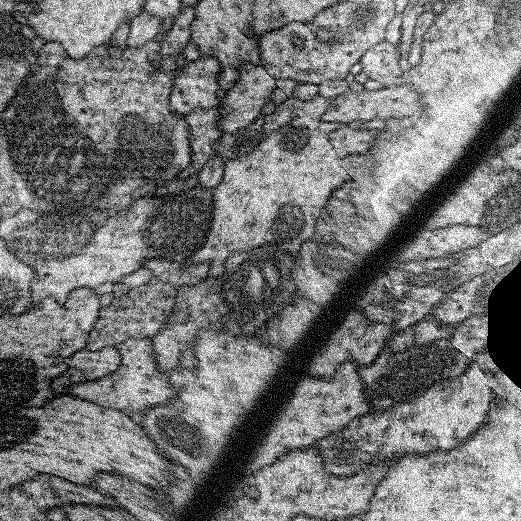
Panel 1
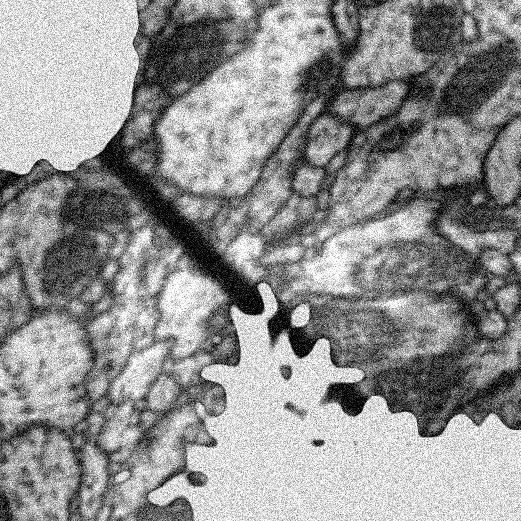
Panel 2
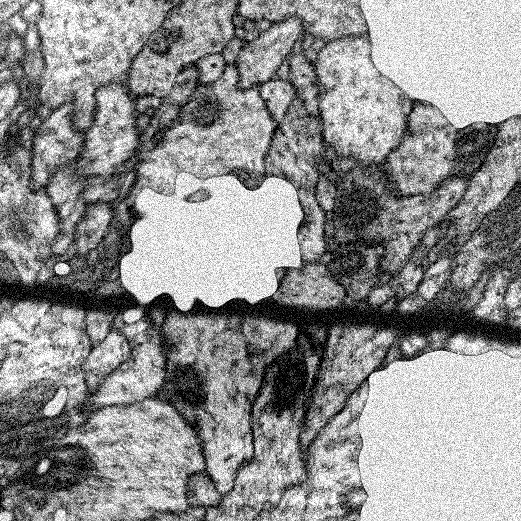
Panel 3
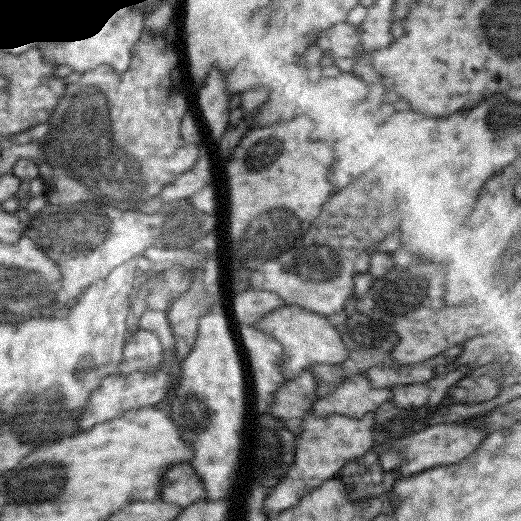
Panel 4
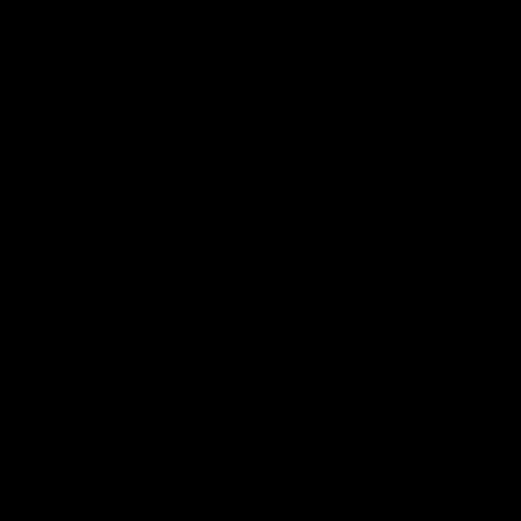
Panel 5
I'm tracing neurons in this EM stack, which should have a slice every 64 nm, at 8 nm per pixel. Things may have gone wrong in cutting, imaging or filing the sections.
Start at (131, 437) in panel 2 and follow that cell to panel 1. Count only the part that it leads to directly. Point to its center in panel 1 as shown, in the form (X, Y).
(488, 55)

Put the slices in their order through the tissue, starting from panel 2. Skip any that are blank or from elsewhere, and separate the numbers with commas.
2, 4, 3, 1

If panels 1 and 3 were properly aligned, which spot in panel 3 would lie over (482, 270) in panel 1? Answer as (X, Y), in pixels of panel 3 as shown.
(486, 211)

